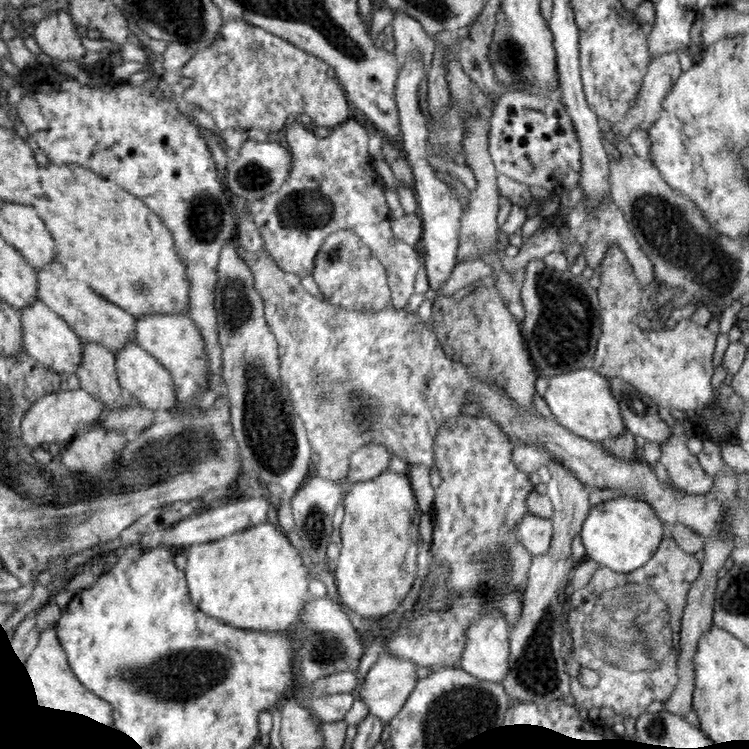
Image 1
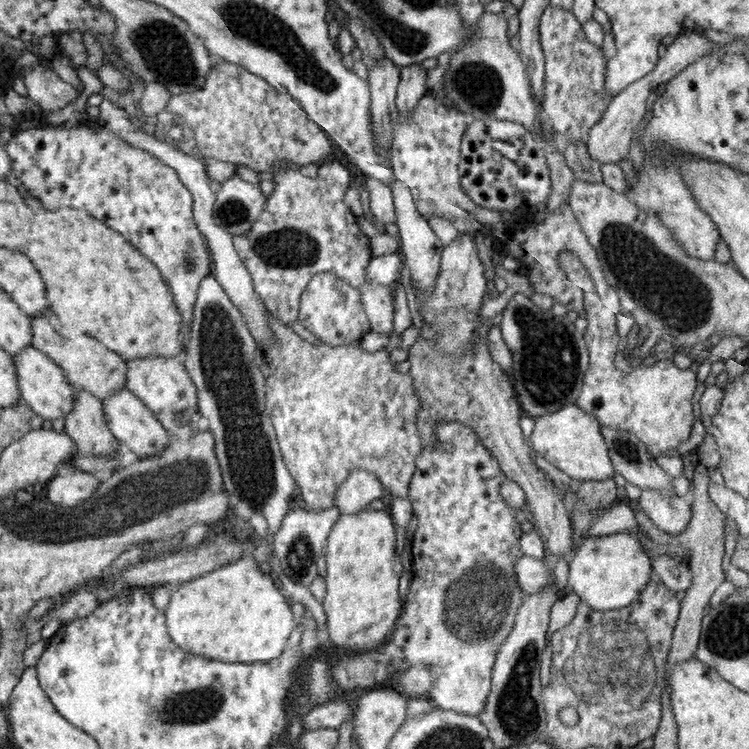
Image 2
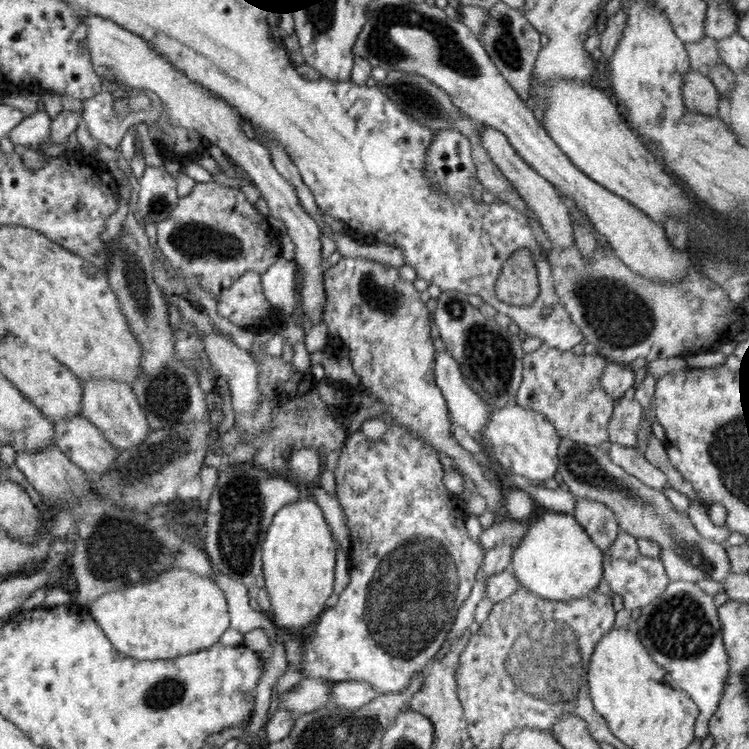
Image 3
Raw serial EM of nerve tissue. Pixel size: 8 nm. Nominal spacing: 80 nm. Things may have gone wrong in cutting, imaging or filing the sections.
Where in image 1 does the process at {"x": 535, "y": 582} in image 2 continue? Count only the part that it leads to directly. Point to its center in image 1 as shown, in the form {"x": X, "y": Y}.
{"x": 535, "y": 533}

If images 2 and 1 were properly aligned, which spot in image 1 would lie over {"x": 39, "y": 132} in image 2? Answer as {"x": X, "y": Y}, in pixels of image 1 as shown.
{"x": 54, "y": 96}

